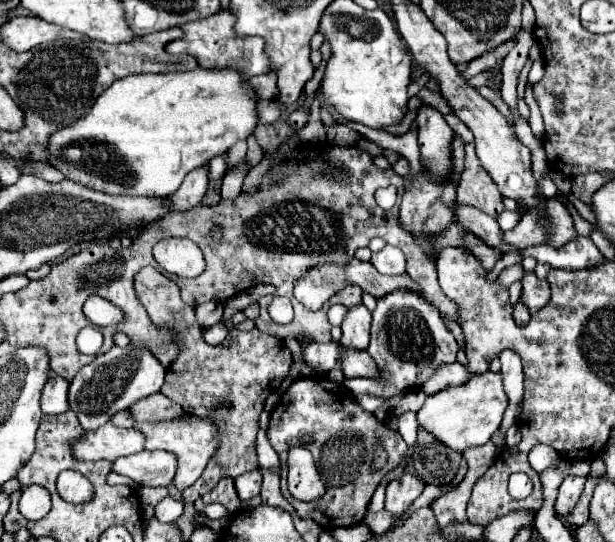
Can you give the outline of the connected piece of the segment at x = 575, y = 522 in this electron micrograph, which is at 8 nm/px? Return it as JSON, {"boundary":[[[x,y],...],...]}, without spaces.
{"boundary":[[[594,480],[586,482],[586,488],[584,488],[580,500],[578,500],[576,506],[568,512],[568,516],[564,516],[570,526],[582,526],[582,524],[588,520],[588,504],[590,504],[590,498],[592,498],[592,490],[594,490]]]}

